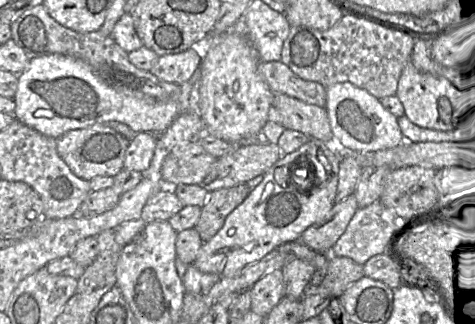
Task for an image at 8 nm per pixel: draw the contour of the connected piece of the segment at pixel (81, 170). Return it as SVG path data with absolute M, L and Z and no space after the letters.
M103 123L69 130L56 139L59 156L76 176L87 181L96 176L117 175L124 168L125 153L129 143L127 138Z

